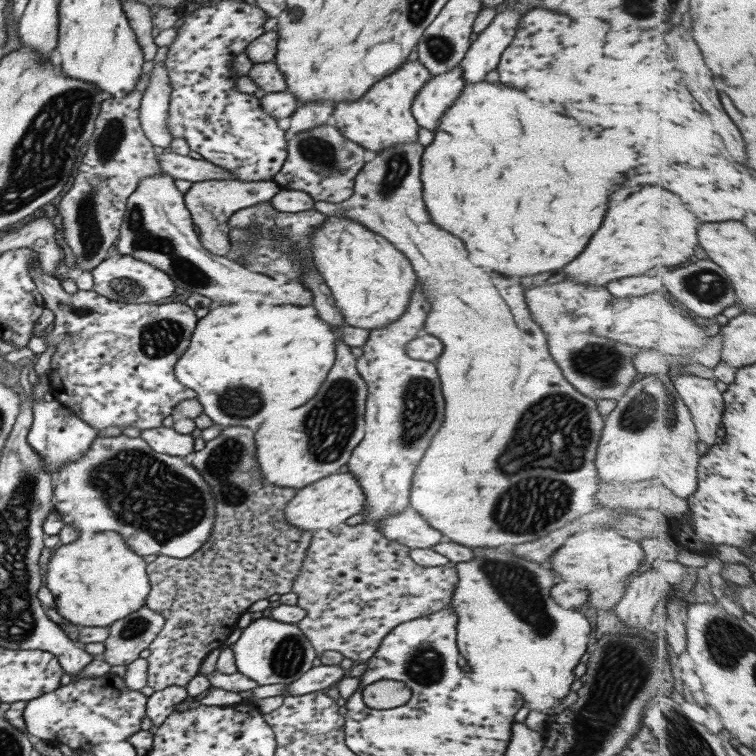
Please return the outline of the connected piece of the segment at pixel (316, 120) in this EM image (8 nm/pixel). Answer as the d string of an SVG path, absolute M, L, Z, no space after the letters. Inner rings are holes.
M318 101L317 103L304 103L304 106L299 105L292 117L284 124L286 140L289 140L294 133L331 122L334 110L335 106L332 101Z

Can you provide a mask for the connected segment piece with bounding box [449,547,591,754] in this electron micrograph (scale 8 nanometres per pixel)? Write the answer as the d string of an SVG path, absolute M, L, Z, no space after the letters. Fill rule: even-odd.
M476 547L473 557L466 562L454 563L457 570L458 582L454 596L449 603L457 616L457 647L459 653L466 660L467 665L462 668L468 672L472 682L478 682L482 690L488 690L494 706L484 706L482 712L482 750L486 754L498 754L498 744L508 744L511 732L508 724L502 722L504 728L484 728L484 718L496 716L496 720L510 720L515 716L522 705L528 705L530 710L537 710L547 714L548 708L554 708L569 692L576 688L577 677L574 667L580 658L587 652L590 622L580 609L567 609L554 602L551 589L555 586L556 572L549 565L541 565L531 560L513 555L513 552L504 547L488 548Z

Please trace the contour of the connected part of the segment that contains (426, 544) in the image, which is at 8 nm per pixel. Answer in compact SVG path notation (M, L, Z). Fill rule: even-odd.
M411 506L392 518L380 522L380 533L410 549L432 549L444 540L443 535L428 525Z

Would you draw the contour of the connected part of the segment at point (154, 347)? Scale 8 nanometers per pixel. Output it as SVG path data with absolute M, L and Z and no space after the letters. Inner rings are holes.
M39 259L31 264L29 274L44 299L45 307L55 314L54 328L48 333L48 346L56 346L48 370L50 392L78 418L98 431L110 426L143 431L162 425L162 420L171 415L177 404L197 398L197 394L180 384L175 375L177 360L188 348L196 324L195 310L186 303L126 304L110 300L93 289L77 289L76 294L70 294L63 289L59 279L42 270Z

